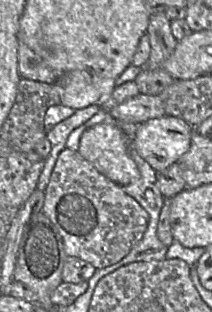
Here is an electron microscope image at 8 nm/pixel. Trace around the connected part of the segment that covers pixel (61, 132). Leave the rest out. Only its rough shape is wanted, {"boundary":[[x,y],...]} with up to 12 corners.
{"boundary":[[101,109],[76,110],[48,133],[51,151],[44,161],[37,189],[45,191],[57,158],[70,133]]}

